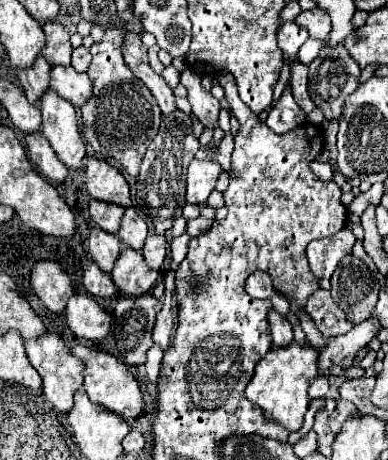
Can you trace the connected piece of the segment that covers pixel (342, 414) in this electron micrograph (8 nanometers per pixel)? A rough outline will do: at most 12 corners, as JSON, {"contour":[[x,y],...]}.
{"contour":[[340,398],[330,414],[330,428],[340,432],[348,418],[360,416],[352,402]]}

